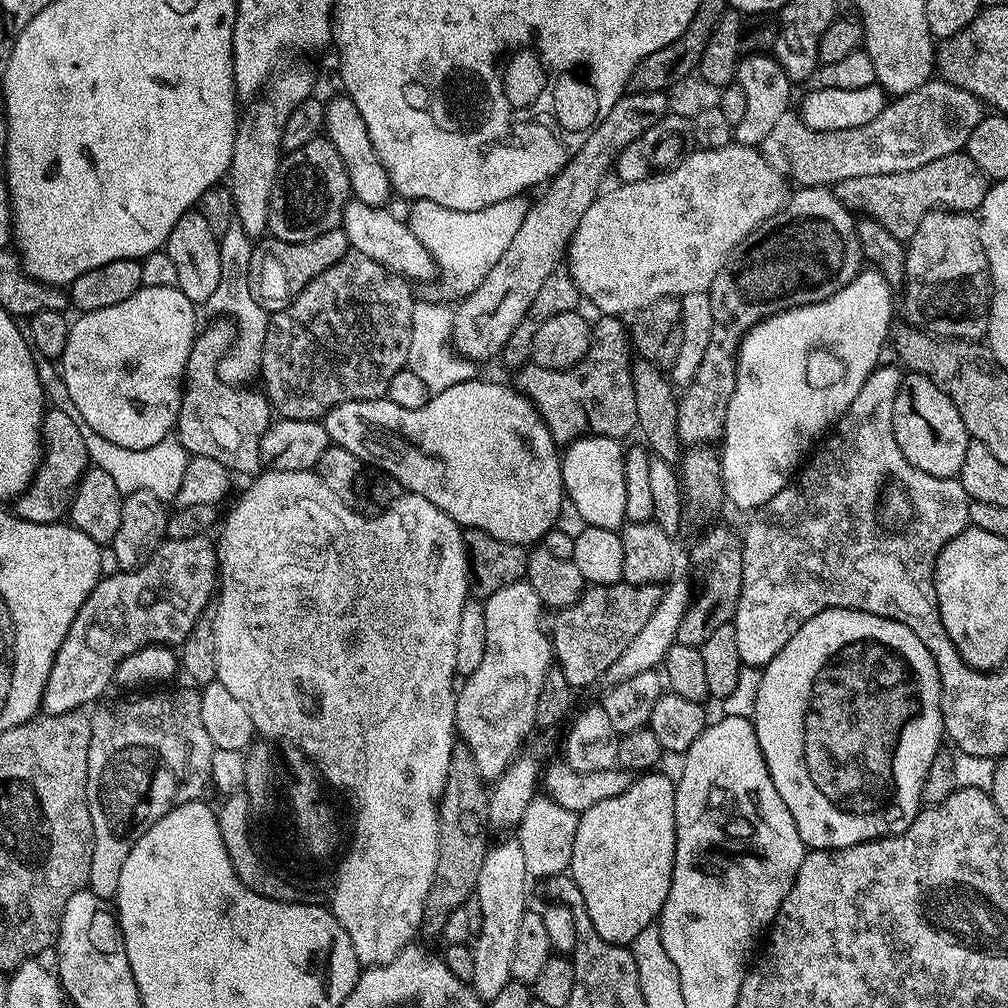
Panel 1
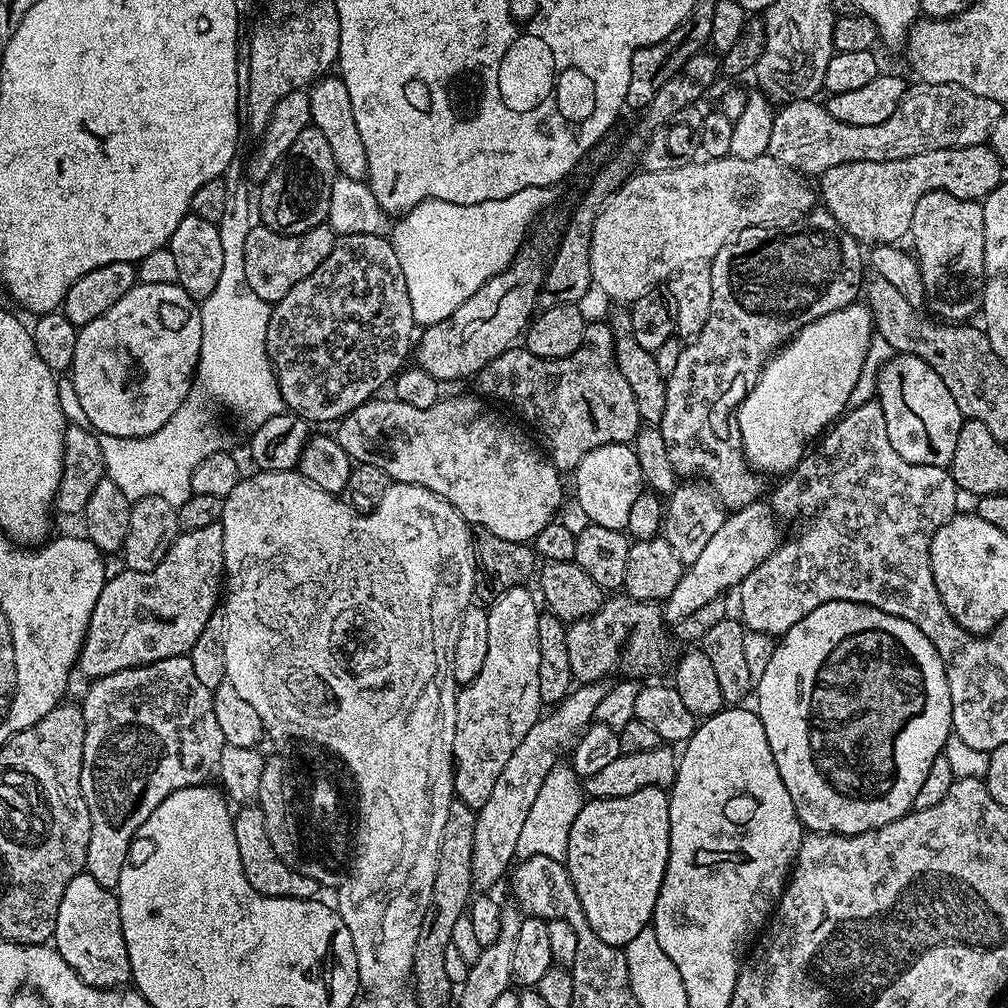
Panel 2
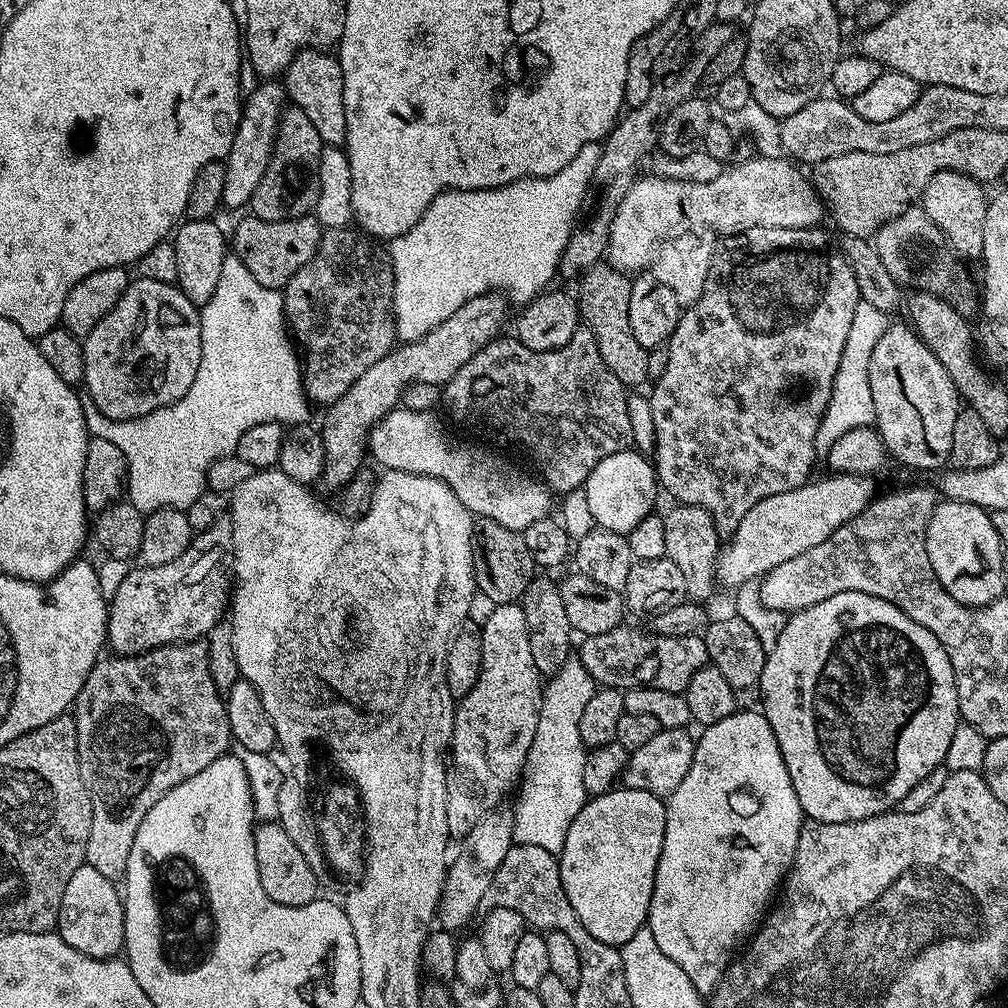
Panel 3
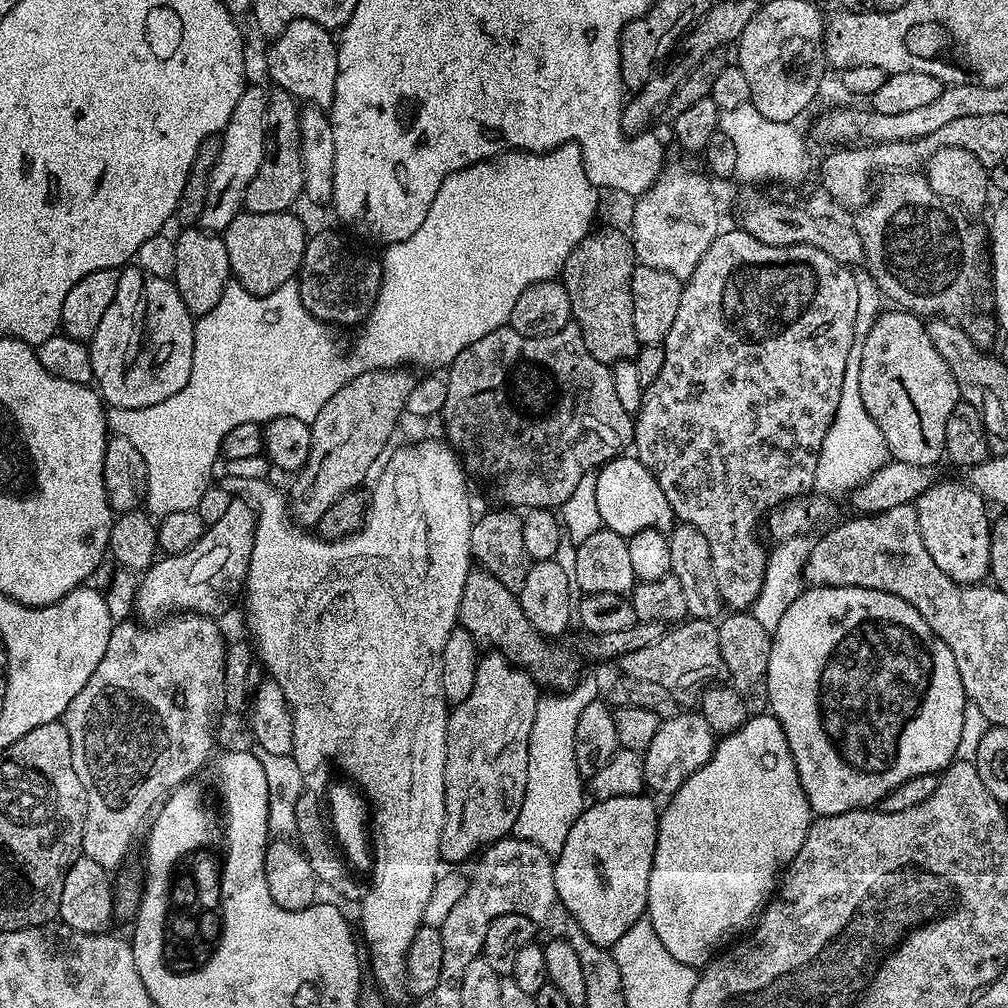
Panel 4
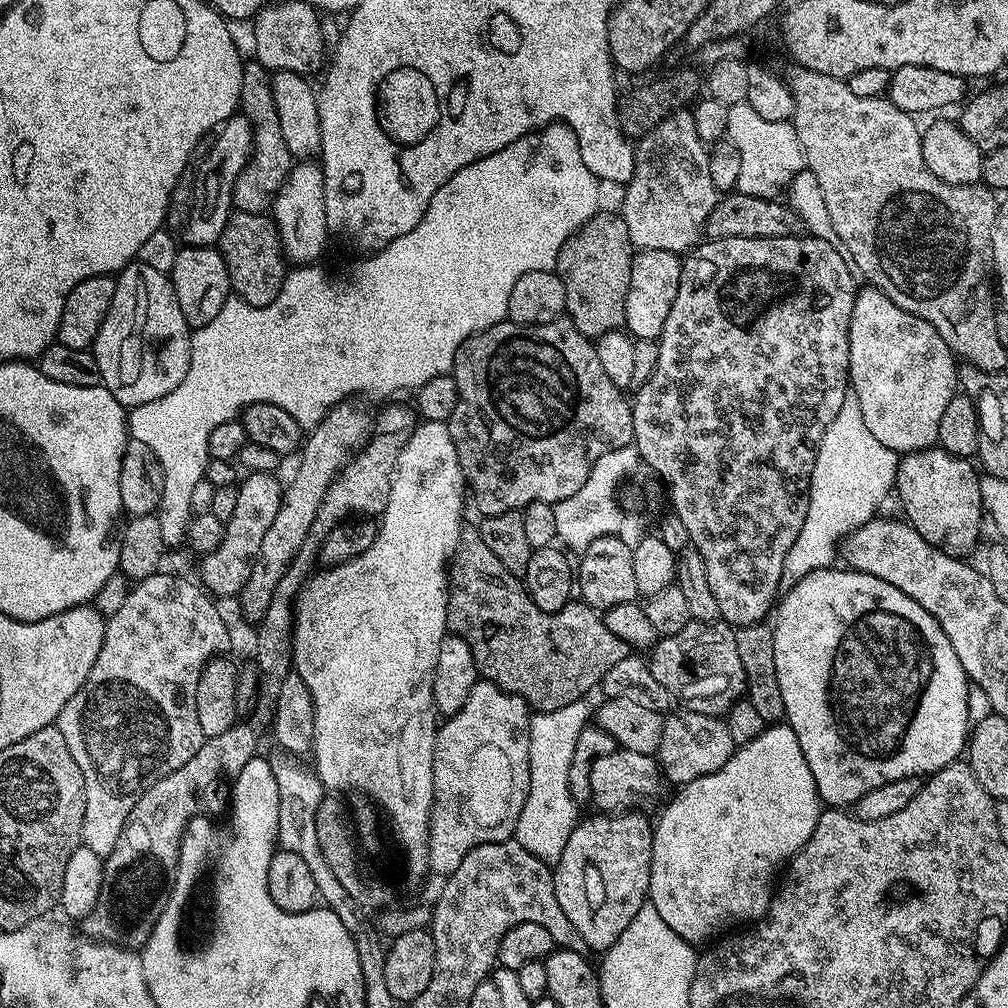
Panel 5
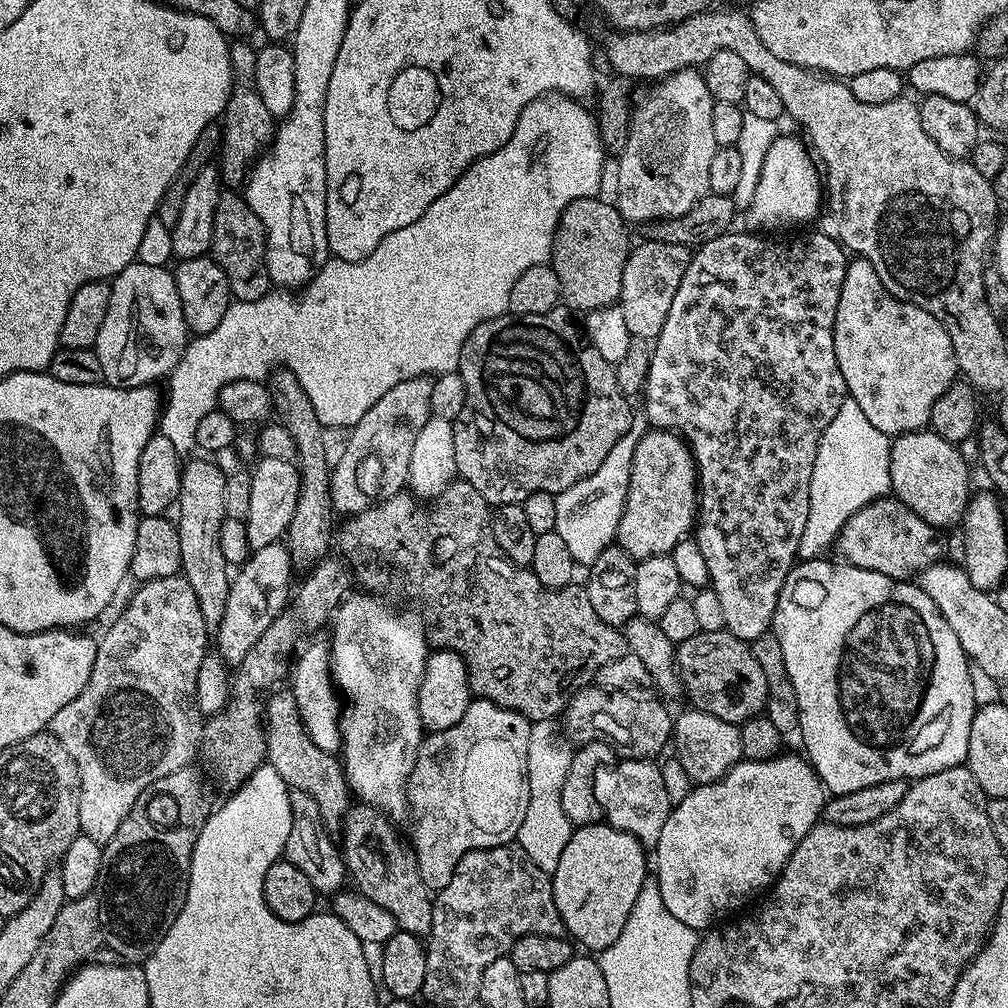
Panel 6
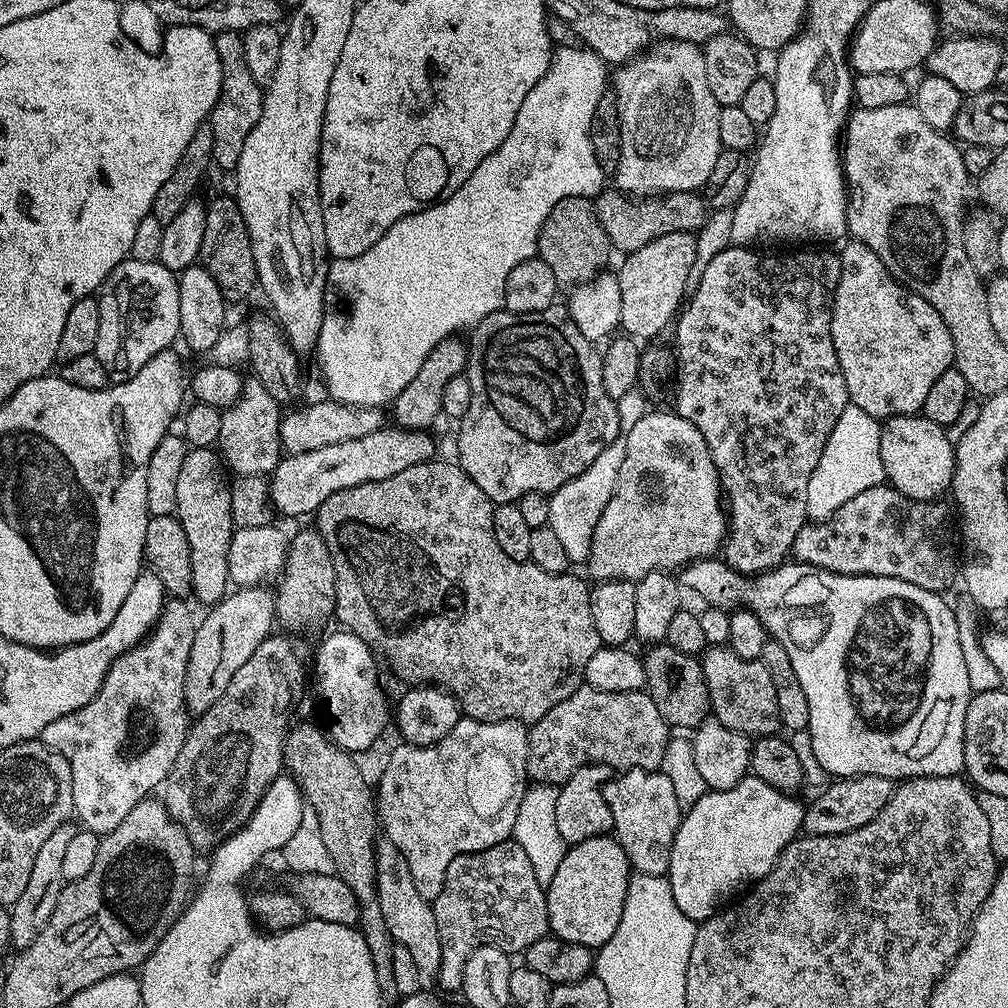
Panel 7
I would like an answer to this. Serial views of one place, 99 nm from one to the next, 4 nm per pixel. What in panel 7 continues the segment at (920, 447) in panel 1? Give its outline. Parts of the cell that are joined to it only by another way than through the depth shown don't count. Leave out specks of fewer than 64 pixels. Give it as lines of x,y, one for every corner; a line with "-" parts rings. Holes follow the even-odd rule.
849,239
844,246
845,248
839,249
838,252
840,277
836,287
836,296
832,299
830,334
834,342
834,354
838,354
838,366
842,370
842,378
846,378
848,399
851,403
857,404
862,410
866,410
866,414
870,414
875,420
881,422
890,419
892,416
917,415
923,409
930,386
934,386
934,382
938,382
938,377
941,374
946,374
946,370
953,367
956,358
954,354
954,338
950,338
950,330
946,330
946,322
942,322
942,314
938,314
938,310
934,310
934,306
930,306
930,302
926,302
926,298
922,298
918,293
905,288
900,281
893,278
886,270
882,258
878,258
878,254
874,254
874,250
870,250
870,246
866,246
862,241
854,239

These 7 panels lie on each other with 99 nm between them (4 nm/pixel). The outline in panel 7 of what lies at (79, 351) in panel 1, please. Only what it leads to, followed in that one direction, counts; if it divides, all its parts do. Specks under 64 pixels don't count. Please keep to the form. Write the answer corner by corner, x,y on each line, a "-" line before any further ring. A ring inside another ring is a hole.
127,259
121,262
110,275
104,279
104,285
98,293
102,322
98,322
98,342
95,356
102,366
106,366
108,379
112,382
129,380
154,358
154,354
167,352
177,343
180,334
178,322
178,276
166,270
159,260

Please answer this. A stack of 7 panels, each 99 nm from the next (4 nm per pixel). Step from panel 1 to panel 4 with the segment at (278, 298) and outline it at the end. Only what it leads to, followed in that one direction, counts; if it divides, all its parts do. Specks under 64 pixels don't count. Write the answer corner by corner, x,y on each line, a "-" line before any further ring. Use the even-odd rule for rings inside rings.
241,210
234,222
224,229
222,235
226,258
230,258
231,275
250,295
268,296
299,273
309,233
304,232
303,222
294,213
289,210
278,214
254,214

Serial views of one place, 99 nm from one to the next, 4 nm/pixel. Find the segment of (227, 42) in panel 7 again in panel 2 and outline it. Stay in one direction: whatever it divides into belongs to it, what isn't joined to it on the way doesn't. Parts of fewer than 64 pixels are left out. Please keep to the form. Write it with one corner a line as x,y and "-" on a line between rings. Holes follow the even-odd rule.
309,126
294,138
294,146
290,146
286,159
276,165
276,169
259,185
260,188
260,208
258,204
258,216
262,219
263,227
281,232
282,234
302,234
314,226
325,223
330,210
331,187
337,178
336,166
334,164
333,152
326,142
325,135
321,130

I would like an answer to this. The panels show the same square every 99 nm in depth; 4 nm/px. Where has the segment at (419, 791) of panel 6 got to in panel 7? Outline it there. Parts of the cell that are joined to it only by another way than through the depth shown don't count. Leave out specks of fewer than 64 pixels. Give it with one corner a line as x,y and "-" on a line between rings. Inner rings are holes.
462,718
446,738
430,746
403,742
397,745
384,764
380,792
378,788
375,793
378,820
386,839
402,850
402,858
406,858
410,865
418,894
433,901
442,894
446,870
450,870
450,862
454,862
454,858
498,846
498,842
511,837
514,818
518,818
518,806
522,806
524,792
530,786
528,728
518,720
478,722

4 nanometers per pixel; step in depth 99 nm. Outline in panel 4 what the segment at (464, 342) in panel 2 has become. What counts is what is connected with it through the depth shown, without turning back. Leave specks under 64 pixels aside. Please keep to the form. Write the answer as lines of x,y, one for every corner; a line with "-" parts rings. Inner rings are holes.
401,366
358,374
358,378
346,382
346,386
338,389
334,398
318,410
318,418
310,421
310,458
306,458
306,466
291,477
292,489
286,492
297,524
316,525
342,494
357,491
368,471
377,467
396,423
405,415
406,398
410,398
410,390
416,385
417,377
408,372
411,371

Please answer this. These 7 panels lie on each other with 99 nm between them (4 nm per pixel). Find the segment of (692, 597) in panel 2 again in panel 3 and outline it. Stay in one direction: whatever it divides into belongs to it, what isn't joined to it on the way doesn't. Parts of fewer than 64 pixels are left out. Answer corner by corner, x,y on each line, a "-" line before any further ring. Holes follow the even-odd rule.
830,474
825,480
809,479
808,483
798,486
794,490
786,490
778,494
770,494
770,498
762,498
758,506
754,506
746,513
746,518
738,522
738,530
734,530
732,537
719,549
716,557
715,579
725,584
729,590
741,588
744,584
759,581
774,566
782,566
782,562
790,562
790,558
798,558
798,554
806,554
806,550
814,550
834,534
846,522
850,522
866,510
876,499
878,489
871,484
869,477
864,474

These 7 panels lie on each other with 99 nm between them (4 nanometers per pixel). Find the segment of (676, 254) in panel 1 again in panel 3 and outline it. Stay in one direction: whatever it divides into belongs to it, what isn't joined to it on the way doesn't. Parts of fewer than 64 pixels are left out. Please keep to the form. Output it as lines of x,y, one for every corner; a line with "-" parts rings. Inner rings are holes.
754,156
744,161
725,167
718,178
710,182
694,182
693,180
665,180
659,174
652,177
637,178
630,190
626,190
626,198
622,198
622,206
618,206
618,214
614,214
614,222
610,226
610,238
606,253
607,263
625,274
640,274
644,268
653,263
652,232
668,232
680,219
684,212
692,220
705,224
708,228
720,232
721,237
733,236
734,233
756,228
811,228
819,225
825,217
826,209
822,199
816,193
809,177
793,161
779,156
766,158

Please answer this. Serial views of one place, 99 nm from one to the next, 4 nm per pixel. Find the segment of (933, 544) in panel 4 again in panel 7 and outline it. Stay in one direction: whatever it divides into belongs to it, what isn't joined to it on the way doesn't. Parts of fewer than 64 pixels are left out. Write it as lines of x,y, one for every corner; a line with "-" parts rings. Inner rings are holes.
922,414
892,416
883,421
880,429
882,466
887,483
906,498
915,500
940,500
951,489
956,465
953,437
948,437
945,425
930,422

